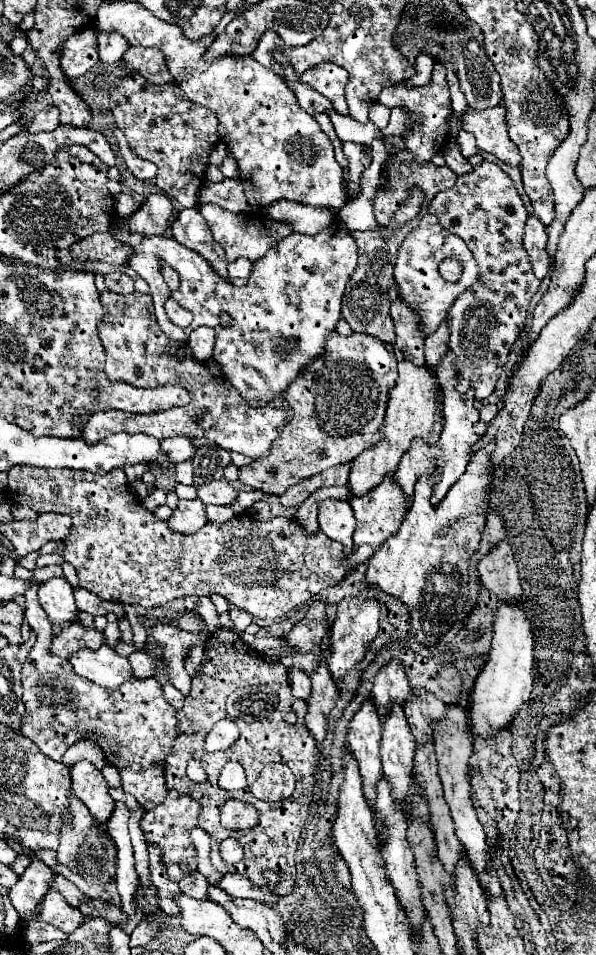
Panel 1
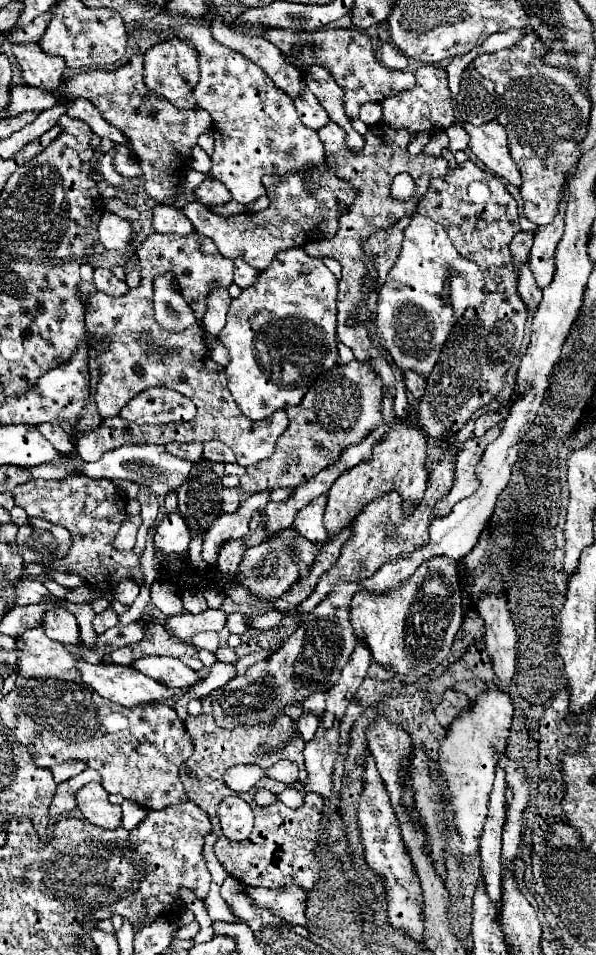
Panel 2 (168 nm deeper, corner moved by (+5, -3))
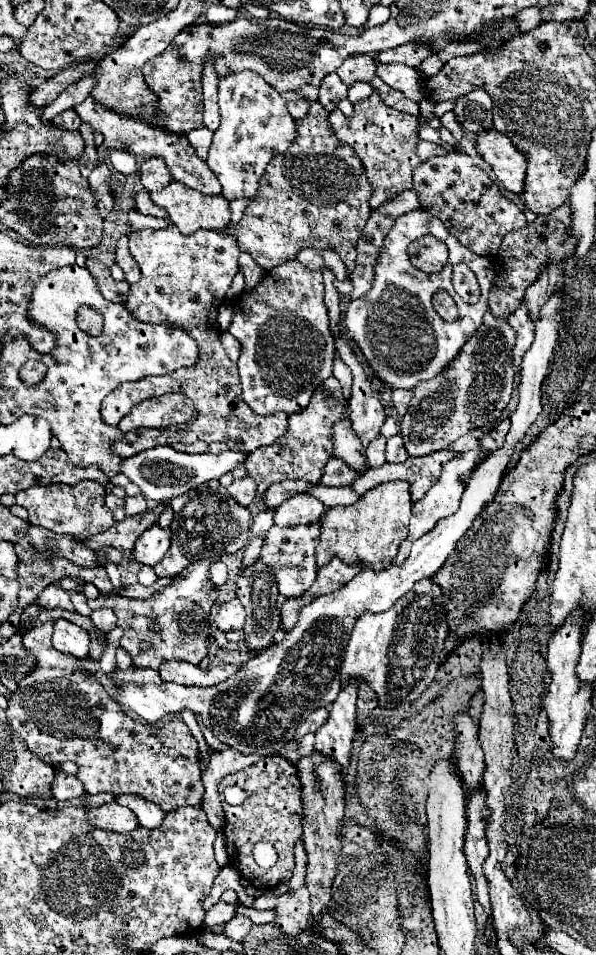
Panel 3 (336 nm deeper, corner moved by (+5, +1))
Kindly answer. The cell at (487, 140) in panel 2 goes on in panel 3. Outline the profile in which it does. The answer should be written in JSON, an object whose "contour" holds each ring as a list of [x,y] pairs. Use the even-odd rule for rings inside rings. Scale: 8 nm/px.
{"contour":[[[487,130],[477,136],[477,152],[493,168],[497,180],[505,190],[521,194],[525,182],[525,154],[521,154],[505,134]]]}

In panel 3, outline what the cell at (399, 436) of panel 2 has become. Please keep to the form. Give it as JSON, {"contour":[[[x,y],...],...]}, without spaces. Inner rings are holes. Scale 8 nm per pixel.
{"contour":[[[395,480],[369,490],[353,506],[329,508],[321,518],[321,540],[315,548],[317,566],[321,568],[331,558],[339,558],[349,566],[361,564],[361,568],[373,568],[373,572],[389,568],[391,560],[397,556],[401,540],[407,536],[411,506],[413,502],[409,496],[409,484]]]}

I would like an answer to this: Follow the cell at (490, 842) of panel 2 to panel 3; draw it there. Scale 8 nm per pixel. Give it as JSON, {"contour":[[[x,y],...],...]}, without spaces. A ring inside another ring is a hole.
{"contour":[[[459,714],[455,716],[455,730],[457,730],[455,760],[459,764],[459,772],[463,776],[463,782],[467,784],[467,790],[473,792],[483,784],[485,772],[485,756],[477,740],[479,726],[471,720],[469,714]]]}

